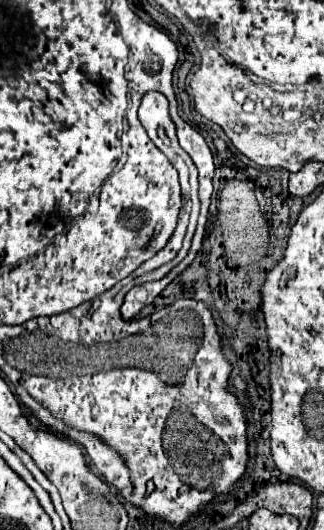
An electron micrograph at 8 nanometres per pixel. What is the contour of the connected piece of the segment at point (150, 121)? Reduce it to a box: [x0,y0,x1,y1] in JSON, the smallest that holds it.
[139,92,189,200]

